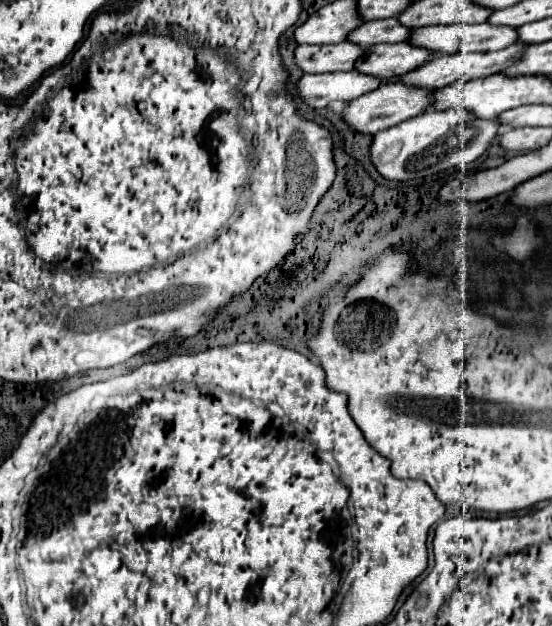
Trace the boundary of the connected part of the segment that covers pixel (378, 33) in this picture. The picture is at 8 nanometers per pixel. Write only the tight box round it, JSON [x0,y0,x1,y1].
[348,19,410,47]

